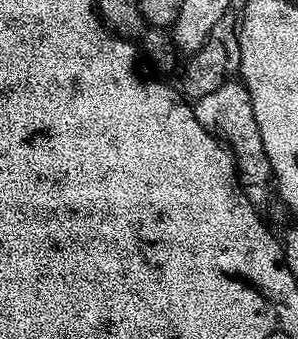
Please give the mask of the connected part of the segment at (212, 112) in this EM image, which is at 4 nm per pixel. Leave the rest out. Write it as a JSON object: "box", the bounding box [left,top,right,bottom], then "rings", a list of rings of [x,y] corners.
{"box":[193,80,272,187],"rings":[[[227,80],[216,92],[201,96],[193,103],[194,115],[209,134],[221,140],[234,155],[238,177],[243,187],[262,186],[272,178],[272,164],[268,152],[264,152],[264,140],[260,140],[260,128],[256,124],[256,112],[252,108],[250,89],[238,80]]]}

